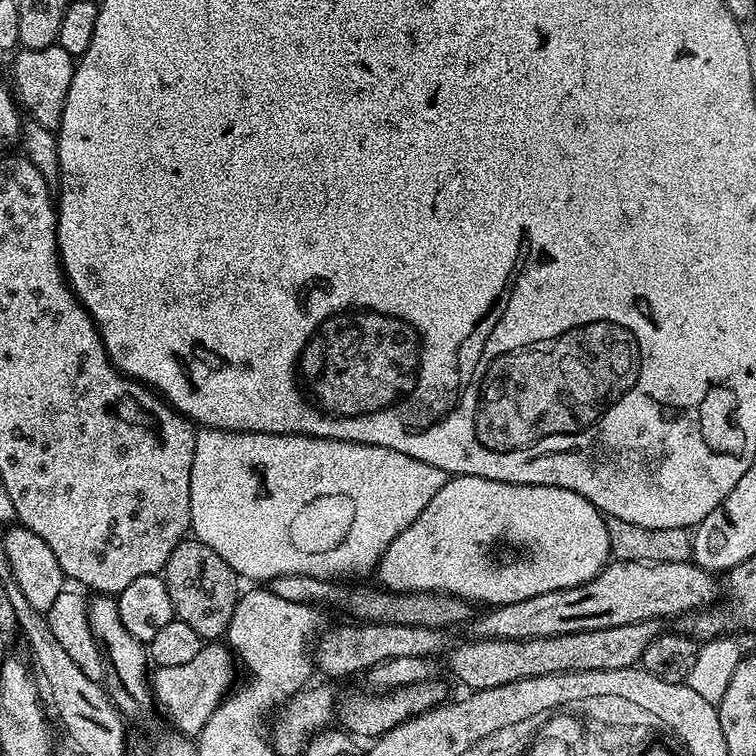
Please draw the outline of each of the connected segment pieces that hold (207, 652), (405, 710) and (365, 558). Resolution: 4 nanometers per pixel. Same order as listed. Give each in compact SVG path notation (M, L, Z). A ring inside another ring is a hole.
M208 642L200 647L192 661L183 666L156 668L150 676L152 695L159 711L168 715L169 722L176 727L173 729L179 735L196 738L202 726L206 726L210 714L214 714L224 697L233 691L237 683L236 668L238 672L238 661L227 643Z
M440 679L414 682L410 686L391 688L388 692L363 690L364 692L350 692L346 696L341 695L338 700L338 720L341 720L339 723L343 731L356 738L361 738L360 736L382 737L390 730L394 730L394 726L445 703L449 699L448 684Z
M201 427L196 434L194 462L190 470L190 514L192 515L190 532L195 539L201 540L206 546L213 548L224 559L226 566L234 569L237 577L243 578L245 581L248 579L256 580L252 582L270 582L282 574L308 574L325 578L356 576L359 572L370 571L371 568L373 571L379 565L382 554L390 546L390 542L394 542L394 538L398 538L398 534L402 534L402 530L410 527L414 518L418 518L418 514L422 514L422 510L426 510L430 498L434 498L434 494L438 494L438 490L442 490L442 486L449 479L449 473L438 470L438 466L418 462L418 458L410 458L410 454L402 454L398 450L390 450L386 446L355 444L345 440L327 440L317 436L287 436L269 432L227 432L221 428ZM320 476L344 476L344 488L348 488L348 492L356 492L356 533L354 536L348 536L348 541L350 541L348 548L340 548L340 552L328 552L328 556L312 556L312 560L308 560L308 556L296 556L296 548L292 548L292 544L288 544L288 520L292 520L292 508L296 508L296 504L300 504L300 496L308 496L308 500L312 500L312 496L316 496L316 492L324 492L324 488L320 488Z

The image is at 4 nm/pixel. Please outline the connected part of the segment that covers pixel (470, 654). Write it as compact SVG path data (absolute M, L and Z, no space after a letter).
M643 620L626 626L610 626L606 630L582 630L550 638L529 640L468 638L465 644L458 645L456 649L453 647L447 653L448 668L472 692L490 690L494 686L506 686L510 682L529 680L546 674L622 670L639 665L646 646L650 646L650 642L654 642L654 638L658 638L661 634L661 621Z

